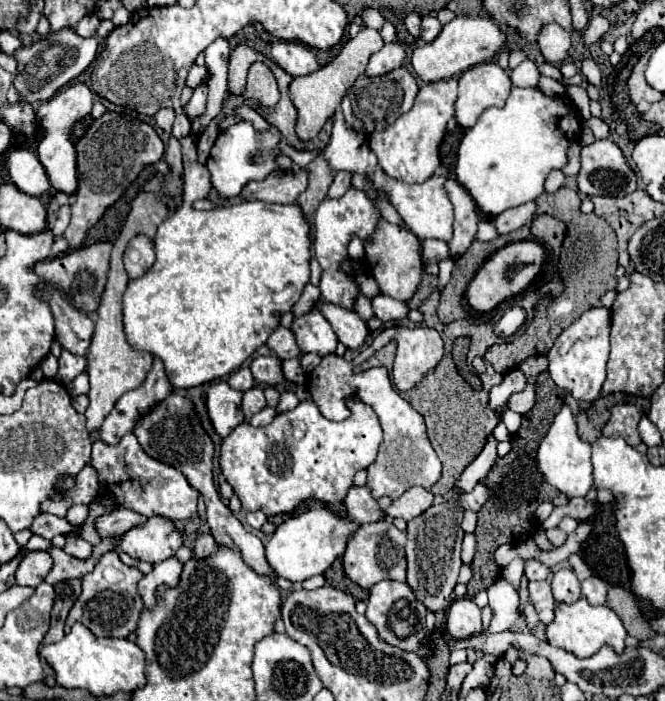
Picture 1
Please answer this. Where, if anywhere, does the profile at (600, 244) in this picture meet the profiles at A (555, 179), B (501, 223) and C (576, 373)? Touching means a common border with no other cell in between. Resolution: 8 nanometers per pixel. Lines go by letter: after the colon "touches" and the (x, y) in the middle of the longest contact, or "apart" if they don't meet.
A: touches (556, 190)
B: touches (536, 207)
C: touches (569, 326)

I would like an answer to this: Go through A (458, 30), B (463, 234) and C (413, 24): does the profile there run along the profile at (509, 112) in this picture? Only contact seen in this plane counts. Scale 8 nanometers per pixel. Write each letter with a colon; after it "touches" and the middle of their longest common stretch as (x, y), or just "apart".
A: apart
B: touches (469, 195)
C: apart

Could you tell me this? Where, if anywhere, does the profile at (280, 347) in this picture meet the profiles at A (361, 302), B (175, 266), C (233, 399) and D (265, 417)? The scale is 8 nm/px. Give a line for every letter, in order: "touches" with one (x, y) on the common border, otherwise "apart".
A: apart
B: touches (271, 332)
C: apart
D: apart

